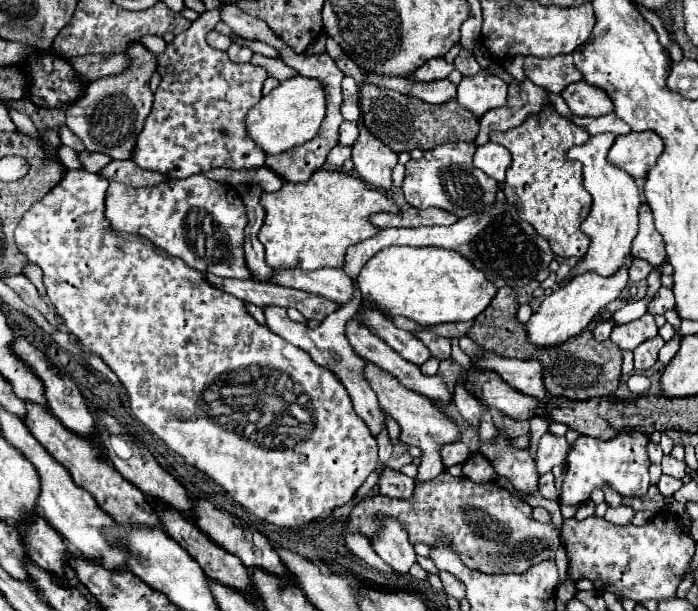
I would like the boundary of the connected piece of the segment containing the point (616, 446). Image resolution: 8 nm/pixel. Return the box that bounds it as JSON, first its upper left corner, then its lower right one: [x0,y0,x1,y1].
[559,434,651,506]

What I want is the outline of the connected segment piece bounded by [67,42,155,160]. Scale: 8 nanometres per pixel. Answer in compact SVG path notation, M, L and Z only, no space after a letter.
M139 42L127 48L133 64L119 76L99 78L89 82L85 94L67 108L67 126L77 134L89 152L101 152L117 160L127 160L137 146L137 134L143 130L145 118L153 106L153 92L147 88L151 74L155 72L155 54L145 50Z

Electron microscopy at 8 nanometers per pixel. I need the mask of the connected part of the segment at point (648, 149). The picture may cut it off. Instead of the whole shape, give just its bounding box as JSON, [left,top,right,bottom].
[607,132,663,178]

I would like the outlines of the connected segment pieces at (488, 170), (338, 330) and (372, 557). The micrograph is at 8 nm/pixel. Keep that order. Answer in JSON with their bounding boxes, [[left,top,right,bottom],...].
[[473,142,511,184],[265,278,385,436],[345,532,393,574]]

